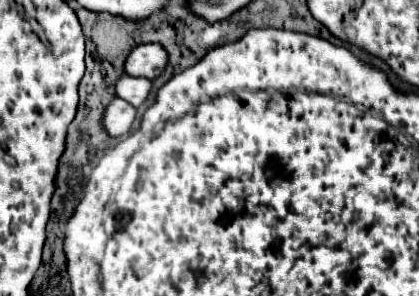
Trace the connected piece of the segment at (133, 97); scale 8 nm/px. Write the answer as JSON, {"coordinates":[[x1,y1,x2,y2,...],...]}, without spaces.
{"coordinates":[[123,75,119,77,119,83,115,83,115,95,127,103,131,103,133,107,139,107,151,89,151,81,143,79,143,77,129,77]]}

